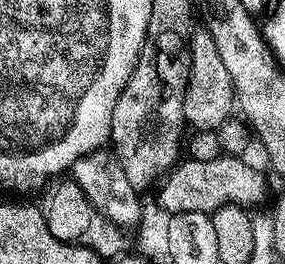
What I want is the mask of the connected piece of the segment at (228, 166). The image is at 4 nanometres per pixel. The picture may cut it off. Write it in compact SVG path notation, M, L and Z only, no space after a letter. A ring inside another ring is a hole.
M221 156L212 160L191 157L181 161L162 184L164 186L158 194L159 204L170 216L180 212L211 215L221 206L255 208L266 198L266 178L256 167L241 160L238 156Z

